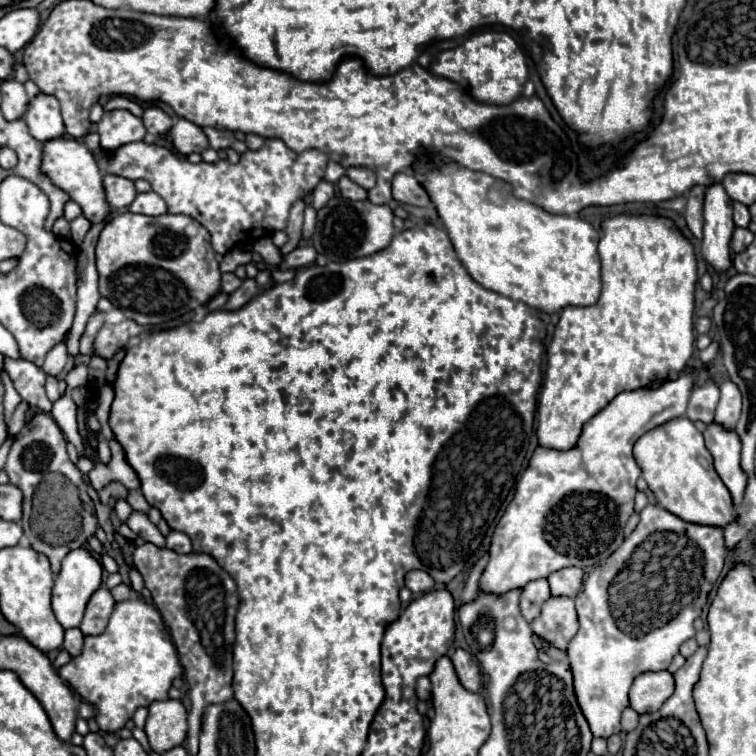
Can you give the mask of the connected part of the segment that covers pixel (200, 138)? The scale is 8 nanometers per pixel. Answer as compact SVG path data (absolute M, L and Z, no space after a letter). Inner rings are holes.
M179 119L167 133L167 139L173 143L177 153L189 155L189 153L201 153L203 149L209 147L207 137L201 127L187 119Z

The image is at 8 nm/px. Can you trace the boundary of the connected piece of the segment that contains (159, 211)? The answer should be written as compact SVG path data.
M149 191L149 193L137 193L135 201L129 205L129 211L155 217L167 213L167 205L155 191Z

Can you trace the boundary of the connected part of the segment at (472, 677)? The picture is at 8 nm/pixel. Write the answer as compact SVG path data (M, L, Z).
M455 649L451 655L451 661L453 661L455 673L457 673L461 685L467 691L477 693L479 685L481 685L481 675L479 675L479 663L475 661L475 657L463 649Z

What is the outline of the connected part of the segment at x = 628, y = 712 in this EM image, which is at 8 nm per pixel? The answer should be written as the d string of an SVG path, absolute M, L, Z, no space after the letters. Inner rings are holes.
M627 707L625 711L623 711L623 717L621 717L621 727L623 727L623 731L627 733L627 731L633 731L635 727L637 727L637 721L639 721L639 715L631 709L631 707Z

